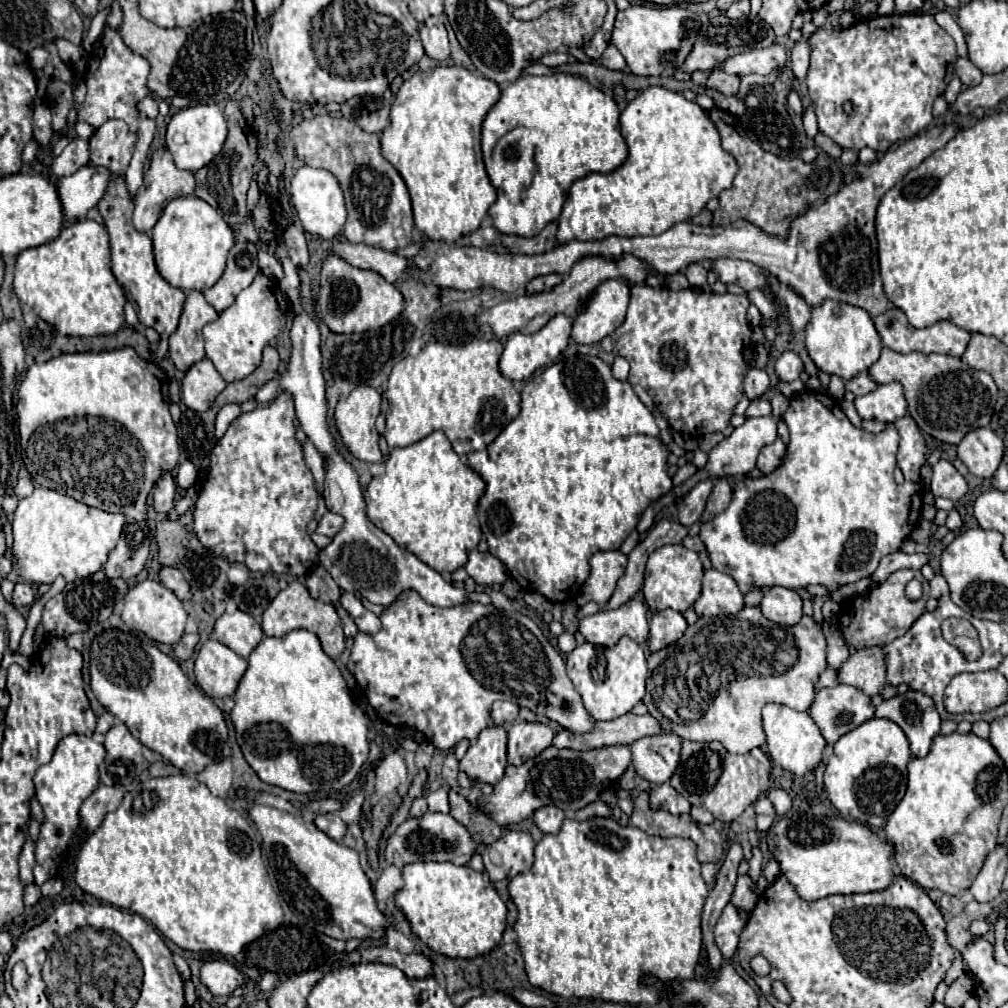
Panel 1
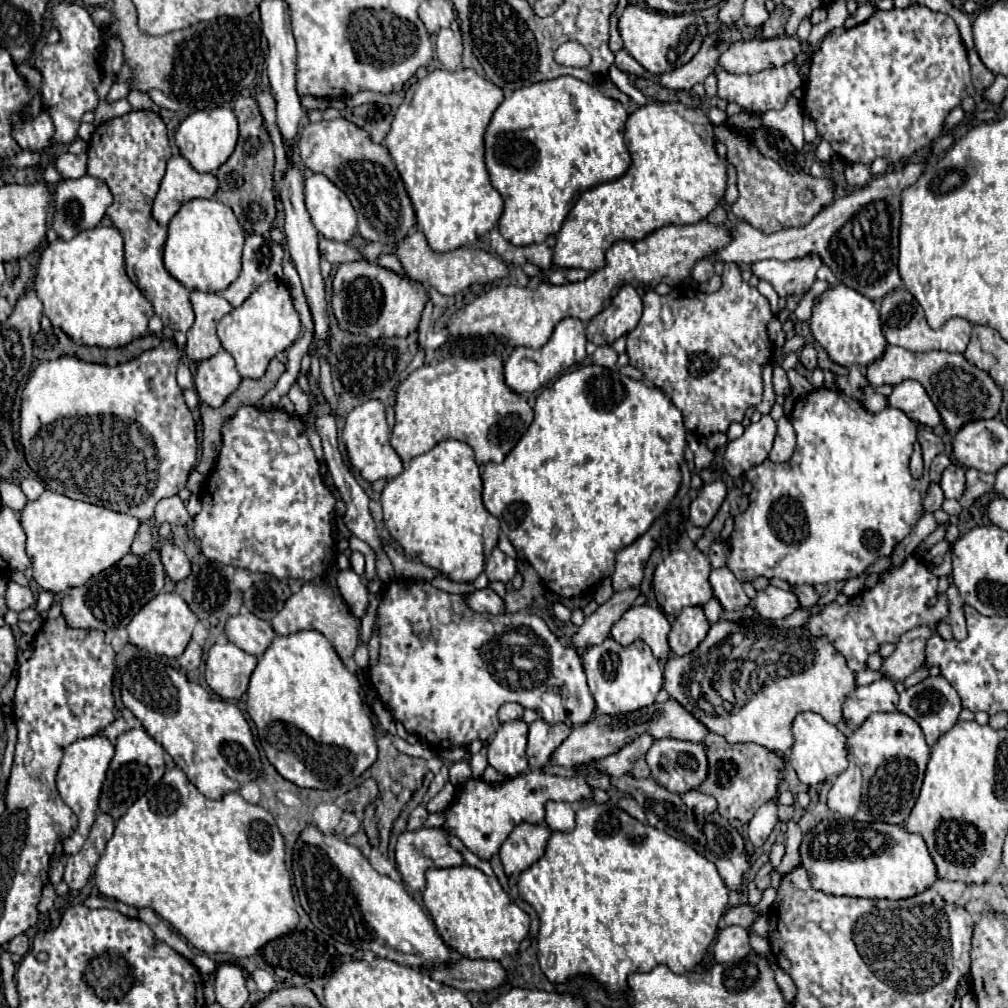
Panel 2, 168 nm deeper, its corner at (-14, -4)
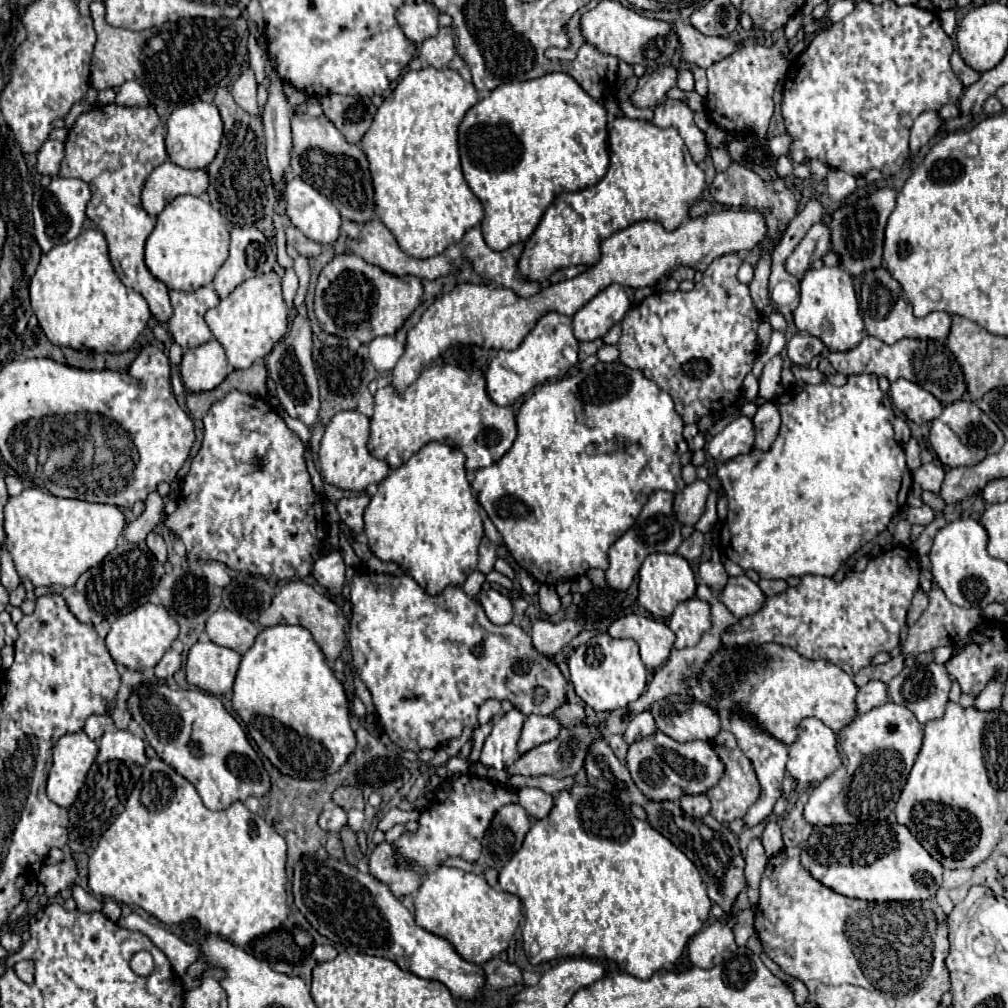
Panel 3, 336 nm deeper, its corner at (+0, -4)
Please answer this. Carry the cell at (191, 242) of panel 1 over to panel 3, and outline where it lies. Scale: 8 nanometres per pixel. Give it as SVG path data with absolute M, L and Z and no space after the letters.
M178 196L158 214L156 226L146 240L146 266L170 290L194 292L214 280L228 256L228 242L230 224L210 202L198 196Z

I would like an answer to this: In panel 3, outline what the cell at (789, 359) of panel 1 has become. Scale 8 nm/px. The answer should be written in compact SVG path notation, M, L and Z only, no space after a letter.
M798 332L790 338L790 342L786 344L786 352L788 352L788 358L792 360L792 364L798 364L798 366L810 366L810 362L814 358L818 358L822 352L826 350L824 342L812 334L804 334L804 332Z

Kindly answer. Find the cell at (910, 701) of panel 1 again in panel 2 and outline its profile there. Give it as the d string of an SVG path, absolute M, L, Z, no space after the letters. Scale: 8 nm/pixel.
M940 676L924 678L916 686L906 688L900 694L900 702L898 702L898 712L910 716L922 728L928 746L934 746L936 740L958 722L960 710L962 710L962 706L960 706L960 698L956 694L956 690L952 690L952 686L948 682L944 682L944 678L940 678Z

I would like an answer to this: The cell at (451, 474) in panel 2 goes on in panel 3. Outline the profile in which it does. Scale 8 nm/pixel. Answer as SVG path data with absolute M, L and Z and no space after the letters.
M428 442L404 466L390 472L390 476L378 484L378 490L364 512L368 548L382 562L396 562L402 572L414 578L430 596L440 594L446 586L462 586L478 564L478 544L484 536L484 528L478 500L466 478L464 462L466 456L458 448L442 442Z

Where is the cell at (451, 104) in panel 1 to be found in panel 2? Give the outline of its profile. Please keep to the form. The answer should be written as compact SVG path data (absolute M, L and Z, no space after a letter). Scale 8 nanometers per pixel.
M432 70L426 78L418 80L410 88L404 104L396 110L392 130L388 132L384 146L396 162L408 196L412 198L416 226L436 252L450 252L460 246L470 246L480 236L490 232L500 220L504 200L490 184L490 176L484 164L484 134L494 110L502 104L502 100L504 92L488 78L478 76L474 70Z

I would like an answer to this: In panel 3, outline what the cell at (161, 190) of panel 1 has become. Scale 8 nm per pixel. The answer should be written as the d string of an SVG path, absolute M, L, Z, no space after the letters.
M164 162L152 170L142 190L142 206L150 216L158 216L164 206L182 194L200 196L208 188L206 170L188 170L174 162Z

